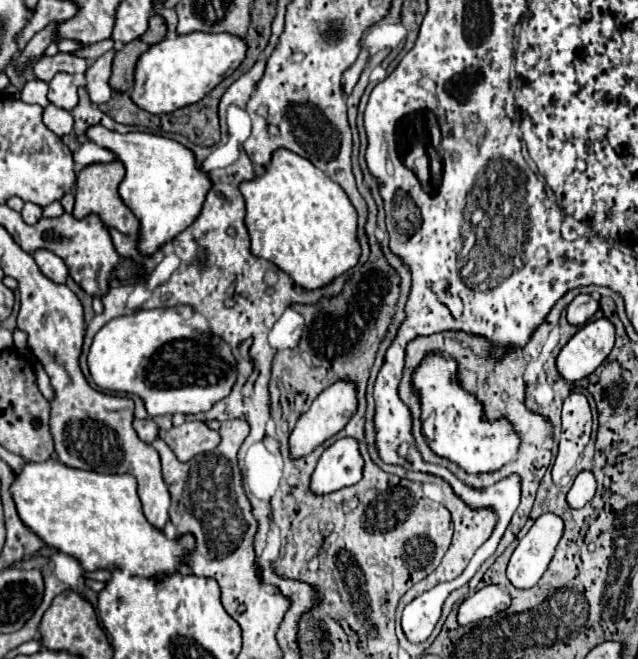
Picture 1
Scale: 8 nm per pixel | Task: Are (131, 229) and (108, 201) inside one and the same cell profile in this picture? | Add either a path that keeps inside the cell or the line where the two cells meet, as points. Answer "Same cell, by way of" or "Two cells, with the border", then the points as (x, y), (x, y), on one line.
Same cell, by way of (124, 229)

